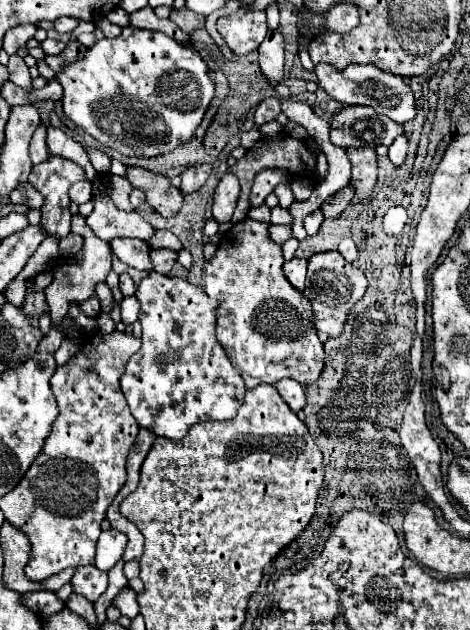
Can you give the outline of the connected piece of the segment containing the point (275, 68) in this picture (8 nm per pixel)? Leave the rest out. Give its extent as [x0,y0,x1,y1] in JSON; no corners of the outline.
[260,31,284,81]

